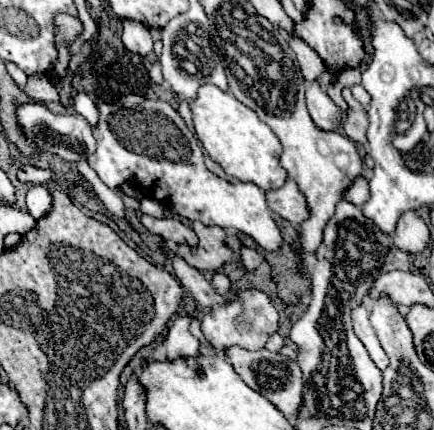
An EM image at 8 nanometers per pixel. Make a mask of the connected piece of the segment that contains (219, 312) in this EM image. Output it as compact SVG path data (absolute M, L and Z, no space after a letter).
M249 289L249 291L239 291L239 297L229 305L213 307L207 315L203 315L201 331L217 355L225 355L225 351L233 345L257 351L257 349L263 349L269 335L277 331L277 321L279 321L279 315L273 303L267 299L267 295L257 289Z

